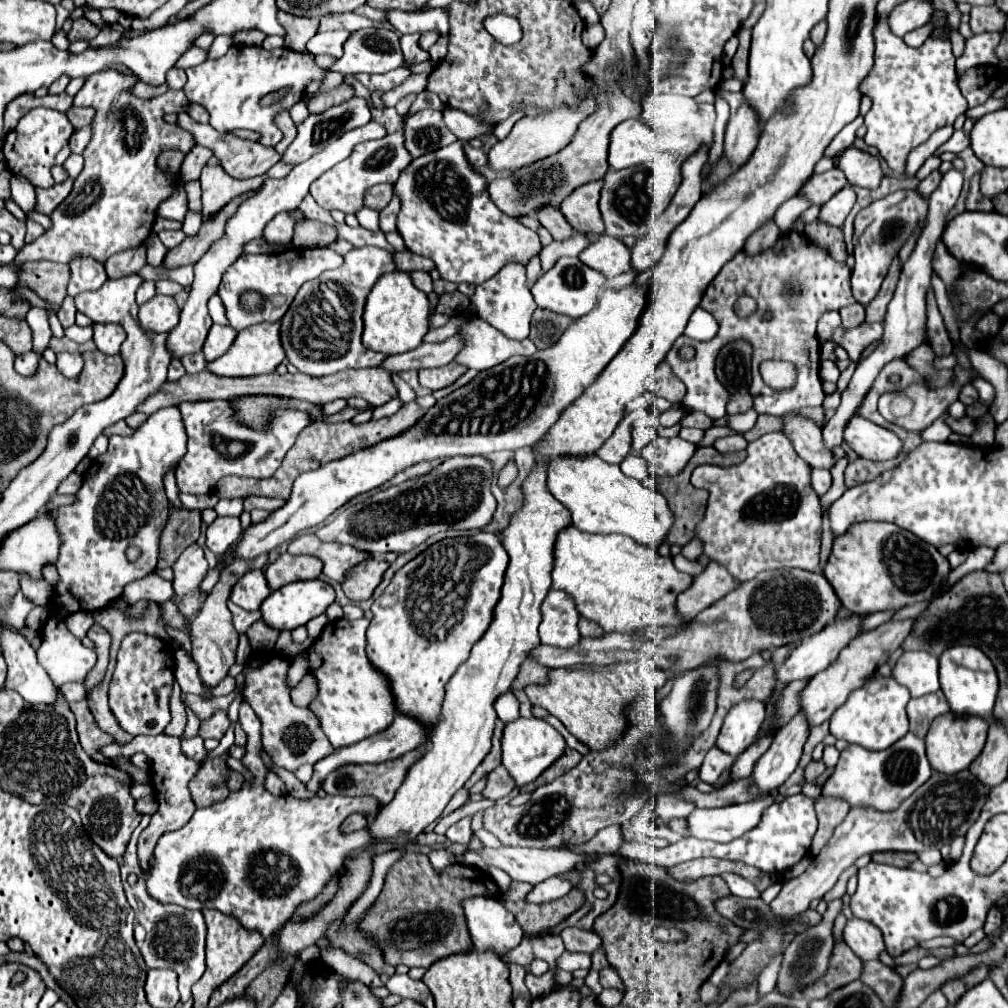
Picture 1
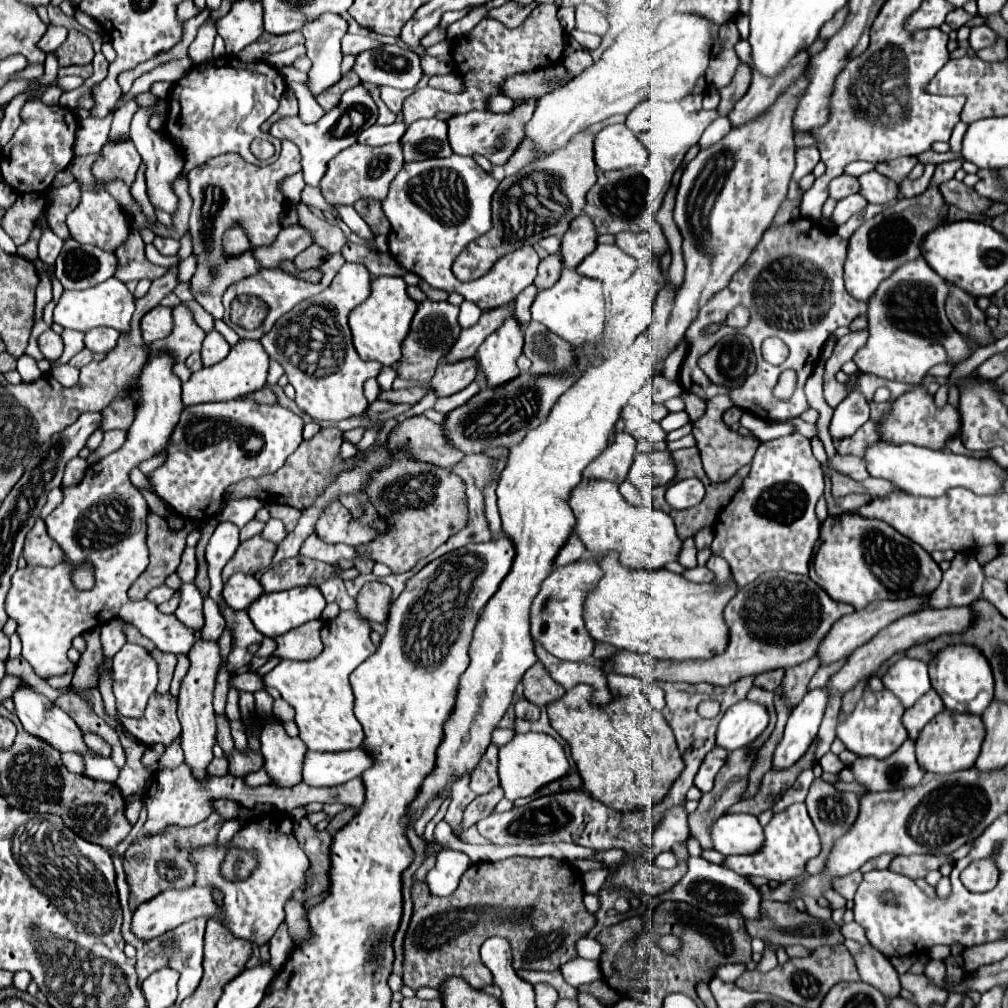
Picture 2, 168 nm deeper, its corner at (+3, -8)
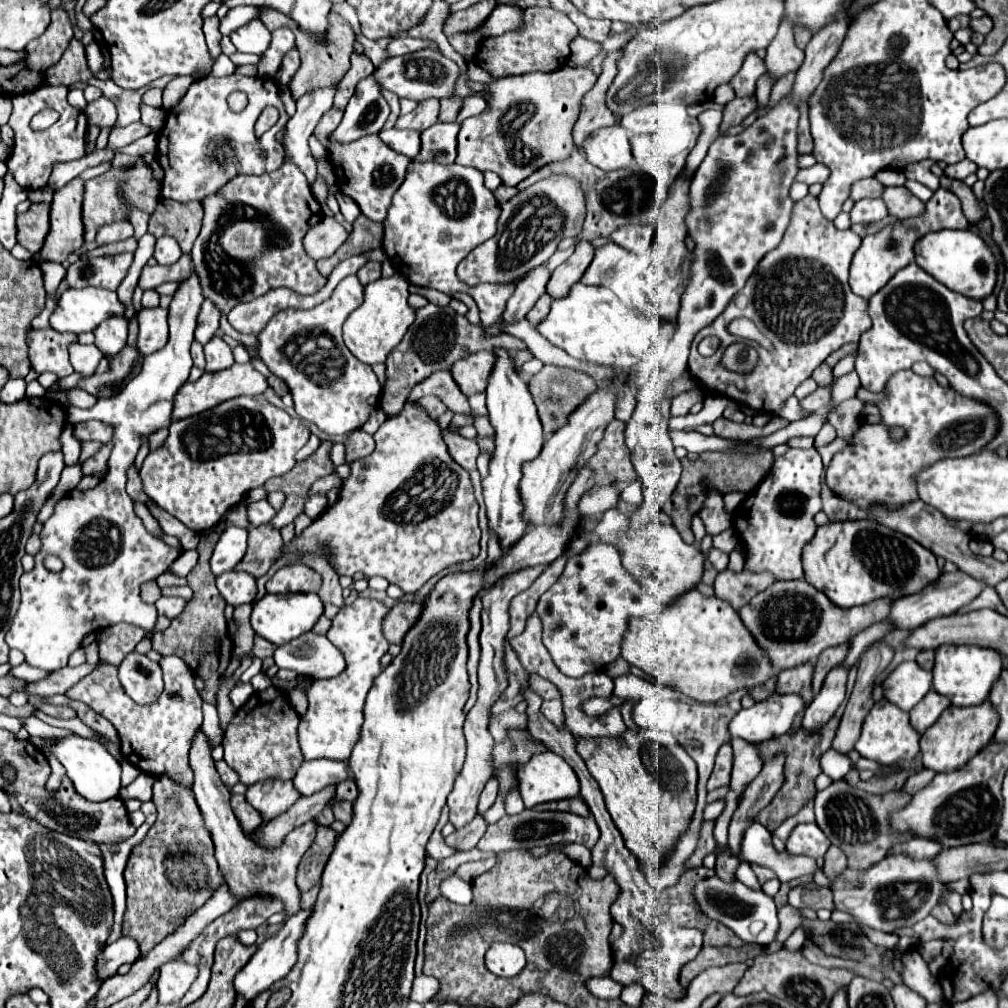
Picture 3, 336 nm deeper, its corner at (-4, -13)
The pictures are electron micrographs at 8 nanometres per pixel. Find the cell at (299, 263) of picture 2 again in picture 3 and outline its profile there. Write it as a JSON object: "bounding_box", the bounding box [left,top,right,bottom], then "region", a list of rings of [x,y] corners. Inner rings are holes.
{"bounding_box":[317,215,383,275],"region":[[[359,215],[353,221],[353,231],[351,231],[349,239],[345,241],[345,245],[341,245],[341,249],[337,253],[333,253],[331,257],[317,261],[319,273],[329,275],[339,261],[343,261],[351,255],[357,255],[357,253],[379,249],[381,247],[381,233],[383,233],[383,223],[373,223],[365,215]]]}

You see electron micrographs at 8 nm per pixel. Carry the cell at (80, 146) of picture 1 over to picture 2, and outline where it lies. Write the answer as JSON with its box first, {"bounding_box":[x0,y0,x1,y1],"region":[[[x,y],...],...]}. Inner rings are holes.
{"bounding_box":[74,112,114,156],"region":[[[108,112],[104,118],[86,118],[80,122],[80,128],[76,132],[76,142],[74,142],[74,154],[76,156],[86,156],[86,154],[96,154],[108,140],[110,124],[112,124],[114,114]]]}

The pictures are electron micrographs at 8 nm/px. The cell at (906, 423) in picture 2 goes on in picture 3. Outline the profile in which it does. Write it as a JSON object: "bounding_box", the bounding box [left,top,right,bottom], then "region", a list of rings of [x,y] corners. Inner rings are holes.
{"bounding_box":[825,369,1001,513],"region":[[[911,369],[893,373],[883,391],[885,391],[885,399],[877,403],[883,423],[857,429],[857,433],[849,439],[849,443],[839,453],[833,455],[831,465],[827,467],[827,473],[825,473],[825,483],[837,497],[841,499],[845,497],[845,501],[857,505],[859,509],[867,513],[871,505],[879,505],[879,507],[883,505],[885,509],[899,509],[917,501],[919,495],[917,495],[915,477],[923,469],[927,469],[929,465],[941,459],[957,459],[957,457],[975,455],[985,445],[989,445],[999,433],[997,427],[1001,427],[1001,421],[997,419],[997,411],[993,407],[985,405],[983,401],[963,397],[953,387],[941,387],[933,377],[919,377]],[[893,425],[907,429],[907,437],[899,443],[891,441],[889,437],[887,427],[893,427]]]}

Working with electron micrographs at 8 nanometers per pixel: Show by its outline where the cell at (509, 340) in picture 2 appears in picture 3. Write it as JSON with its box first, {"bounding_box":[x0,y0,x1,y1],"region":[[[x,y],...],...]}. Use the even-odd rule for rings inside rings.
{"bounding_box":[481,349,545,553],"region":[[[495,349],[495,355],[497,363],[487,387],[487,417],[491,421],[491,427],[495,429],[495,451],[489,461],[489,475],[481,479],[481,487],[485,497],[489,531],[497,537],[503,553],[507,553],[529,529],[529,523],[523,517],[525,507],[519,493],[519,481],[523,477],[523,465],[527,461],[533,461],[541,453],[545,437],[527,383],[513,369],[511,353],[505,349]]]}

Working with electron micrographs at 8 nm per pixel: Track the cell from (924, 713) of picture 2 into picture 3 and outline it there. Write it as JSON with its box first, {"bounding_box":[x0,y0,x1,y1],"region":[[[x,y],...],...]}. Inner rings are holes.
{"bounding_box":[909,691,951,733],"region":[[[929,691],[921,703],[917,703],[909,713],[911,713],[911,725],[917,733],[923,733],[927,727],[931,727],[939,715],[951,705],[951,701],[937,691]]]}

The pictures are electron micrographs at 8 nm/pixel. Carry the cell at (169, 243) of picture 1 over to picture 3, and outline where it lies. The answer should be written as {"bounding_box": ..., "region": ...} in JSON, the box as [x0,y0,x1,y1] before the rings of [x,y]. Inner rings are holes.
{"bounding_box":[153,237,181,265],"region":[[[159,237],[155,243],[155,253],[153,257],[157,259],[159,265],[173,265],[181,257],[181,249],[173,237]]]}

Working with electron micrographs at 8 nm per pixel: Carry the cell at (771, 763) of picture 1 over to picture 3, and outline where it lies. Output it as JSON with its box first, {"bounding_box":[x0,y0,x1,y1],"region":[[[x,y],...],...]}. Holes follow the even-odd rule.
{"bounding_box":[803,665,849,731],"region":[[[837,665],[827,673],[819,695],[815,695],[811,705],[805,709],[803,729],[817,731],[829,721],[829,717],[835,715],[837,707],[845,699],[847,675],[849,675],[849,667],[845,667],[845,665]]]}

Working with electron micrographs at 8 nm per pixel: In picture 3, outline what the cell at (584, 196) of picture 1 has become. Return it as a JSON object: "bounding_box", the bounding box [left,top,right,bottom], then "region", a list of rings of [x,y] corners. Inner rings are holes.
{"bounding_box":[547,241,595,299],"region":[[[579,241],[575,247],[575,253],[551,273],[551,279],[547,283],[547,293],[553,299],[565,297],[571,285],[575,285],[583,277],[589,261],[593,259],[593,251],[595,249],[589,241]]]}

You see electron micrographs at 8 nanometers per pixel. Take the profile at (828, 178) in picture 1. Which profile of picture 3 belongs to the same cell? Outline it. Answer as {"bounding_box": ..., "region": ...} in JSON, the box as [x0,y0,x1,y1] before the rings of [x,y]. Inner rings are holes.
{"bounding_box":[851,177,883,201],"region":[[[871,177],[871,179],[861,179],[853,185],[851,189],[851,199],[853,201],[859,201],[859,199],[865,199],[865,197],[881,197],[883,195],[883,185]]]}

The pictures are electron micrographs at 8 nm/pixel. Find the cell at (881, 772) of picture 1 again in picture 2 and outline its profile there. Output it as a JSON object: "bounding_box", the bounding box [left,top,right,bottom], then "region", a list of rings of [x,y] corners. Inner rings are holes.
{"bounding_box":[850,738,924,792],"region":[[[908,738],[892,756],[878,760],[878,758],[856,758],[850,764],[850,770],[854,774],[854,780],[866,788],[866,792],[886,792],[886,790],[902,790],[918,786],[918,782],[924,778],[924,770],[918,766],[914,756],[914,742]]]}

